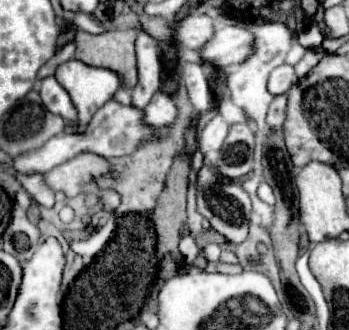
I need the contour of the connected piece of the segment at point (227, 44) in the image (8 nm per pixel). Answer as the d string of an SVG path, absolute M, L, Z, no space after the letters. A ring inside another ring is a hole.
M232 25L222 31L216 31L212 41L204 45L200 55L206 63L210 61L210 65L214 67L228 67L244 63L254 51L254 33L246 27Z

